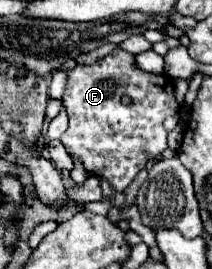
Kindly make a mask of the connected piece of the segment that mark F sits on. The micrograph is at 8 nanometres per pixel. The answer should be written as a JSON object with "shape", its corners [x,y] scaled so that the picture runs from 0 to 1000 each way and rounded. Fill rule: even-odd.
{"shape":[[[533,186],[514,208],[467,216],[448,238],[363,238],[316,268],[316,320],[297,349],[297,387],[325,431],[325,476],[288,506],[297,543],[325,572],[382,587],[410,639],[476,654],[524,677],[524,691],[580,714],[693,610],[684,565],[750,580],[788,550],[788,483],[769,468],[788,431],[825,431],[844,416],[844,387],[816,349],[816,297],[788,275],[712,275],[675,268],[637,208],[580,186]],[[608,357],[618,379],[580,387],[571,364]]]}

